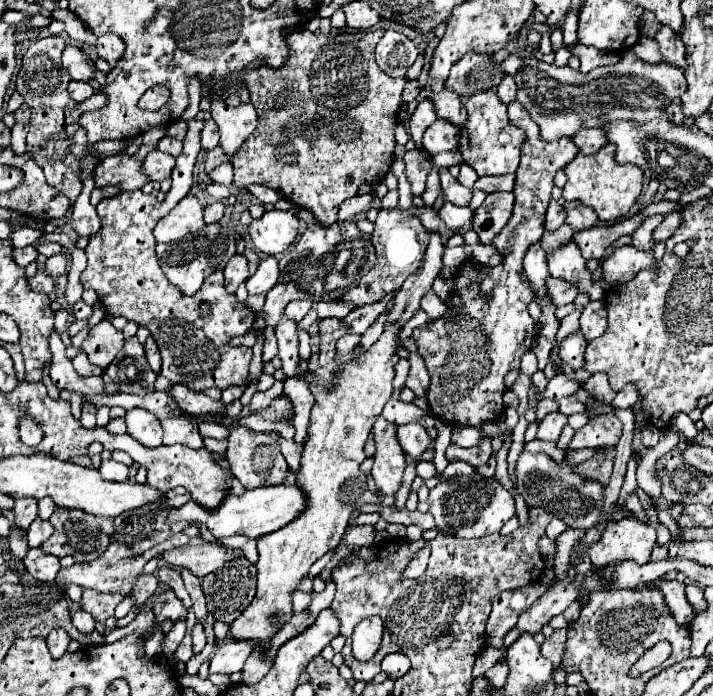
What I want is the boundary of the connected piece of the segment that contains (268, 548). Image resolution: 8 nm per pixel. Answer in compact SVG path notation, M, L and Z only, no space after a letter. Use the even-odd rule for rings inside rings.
M392 325L392 329L386 329L368 351L360 353L360 349L354 349L350 355L338 357L314 371L316 385L312 385L312 393L316 405L310 417L308 441L304 443L302 469L296 475L296 483L308 497L308 509L306 513L300 513L292 525L258 539L258 591L244 613L230 625L232 639L252 641L254 647L264 651L270 649L272 637L294 613L292 593L298 591L298 585L308 575L312 563L338 547L354 509L360 509L366 503L378 503L378 497L366 485L366 475L362 475L360 463L366 459L364 445L368 433L394 391L394 365L400 361L396 355L396 333L398 329ZM270 617L278 617L278 625L272 625Z

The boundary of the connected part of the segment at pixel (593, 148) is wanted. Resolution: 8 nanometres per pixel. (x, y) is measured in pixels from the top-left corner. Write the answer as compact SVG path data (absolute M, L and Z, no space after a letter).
M580 129L580 133L576 133L572 137L572 141L578 145L582 155L592 155L596 153L602 145L606 145L606 137L602 129Z

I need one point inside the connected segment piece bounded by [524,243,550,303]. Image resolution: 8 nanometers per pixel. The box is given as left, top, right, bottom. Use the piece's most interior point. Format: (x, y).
(534, 261)

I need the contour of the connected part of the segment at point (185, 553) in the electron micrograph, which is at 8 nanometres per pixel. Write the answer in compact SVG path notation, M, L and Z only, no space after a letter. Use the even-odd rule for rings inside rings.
M202 537L190 539L186 547L164 551L164 559L168 565L190 569L196 577L204 577L236 557L240 557L240 551L226 553L226 549L220 543L206 543Z

